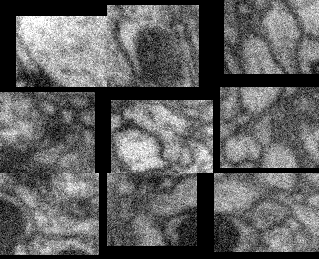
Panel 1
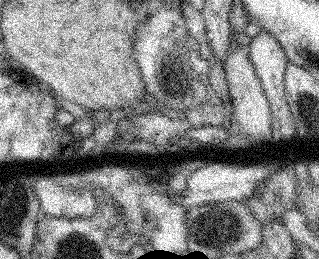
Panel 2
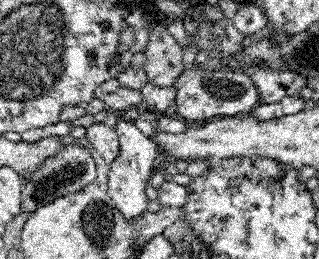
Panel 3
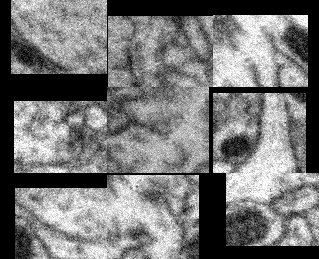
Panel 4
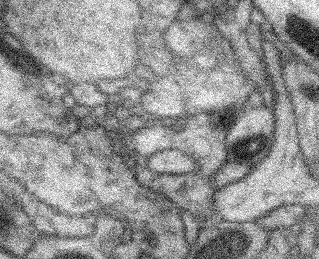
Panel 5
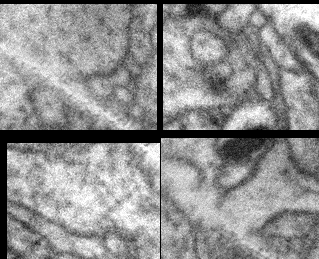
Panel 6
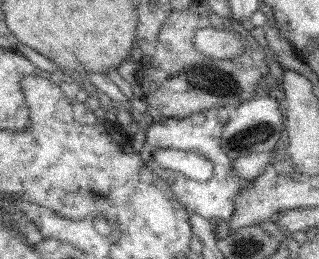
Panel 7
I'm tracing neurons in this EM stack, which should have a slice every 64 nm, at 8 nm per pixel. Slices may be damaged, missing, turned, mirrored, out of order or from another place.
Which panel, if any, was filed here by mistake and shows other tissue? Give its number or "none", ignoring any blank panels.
3

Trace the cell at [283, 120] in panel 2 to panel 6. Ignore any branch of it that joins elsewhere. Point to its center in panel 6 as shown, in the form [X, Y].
[279, 187]

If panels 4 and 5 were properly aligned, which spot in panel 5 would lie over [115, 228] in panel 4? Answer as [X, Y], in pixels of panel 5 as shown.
[129, 232]

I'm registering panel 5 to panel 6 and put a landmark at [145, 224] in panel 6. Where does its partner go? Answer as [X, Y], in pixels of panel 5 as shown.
[136, 207]

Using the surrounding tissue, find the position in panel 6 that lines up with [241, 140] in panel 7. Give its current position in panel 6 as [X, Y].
[237, 144]

